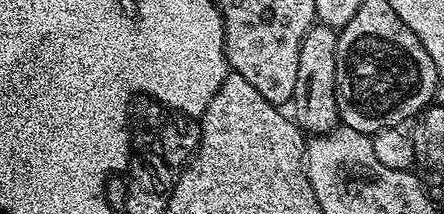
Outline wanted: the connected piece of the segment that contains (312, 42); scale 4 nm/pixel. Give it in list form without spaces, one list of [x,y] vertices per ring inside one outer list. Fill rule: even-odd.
[[[313,24],[308,29],[302,40],[302,52],[298,52],[298,81],[294,83],[294,96],[292,97],[291,109],[296,109],[294,121],[305,135],[323,136],[336,129],[340,122],[338,104],[335,102],[335,56],[338,53],[337,31],[331,26]]]

